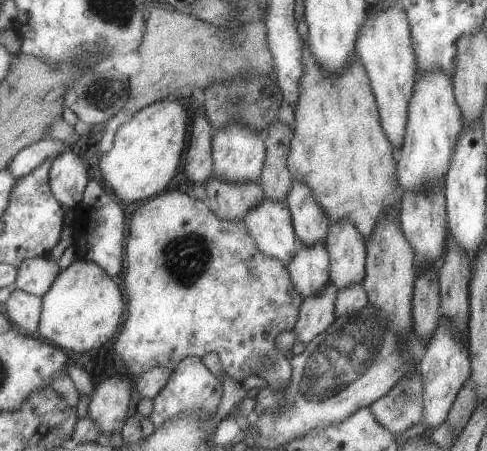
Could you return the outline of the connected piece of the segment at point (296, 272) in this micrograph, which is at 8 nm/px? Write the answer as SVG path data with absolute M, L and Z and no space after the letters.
M325 243L298 245L295 255L286 265L291 283L302 299L317 295L329 283L329 257Z

